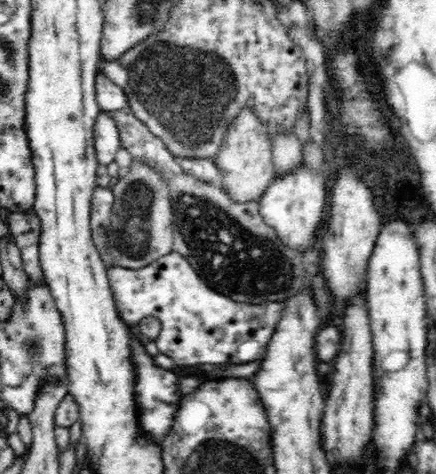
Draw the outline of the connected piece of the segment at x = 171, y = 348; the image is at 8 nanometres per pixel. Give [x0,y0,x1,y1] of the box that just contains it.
[108,251,283,367]

